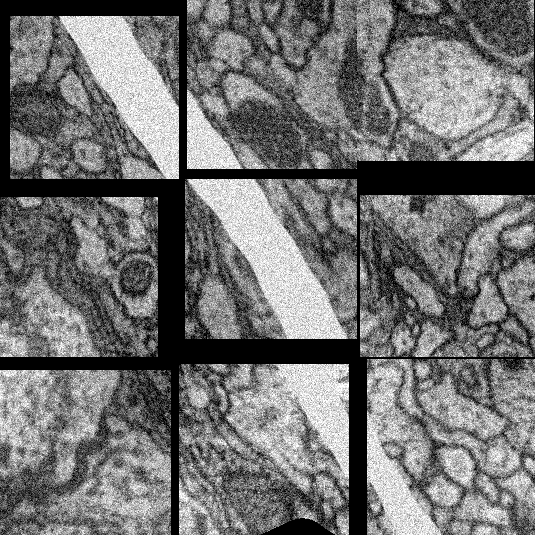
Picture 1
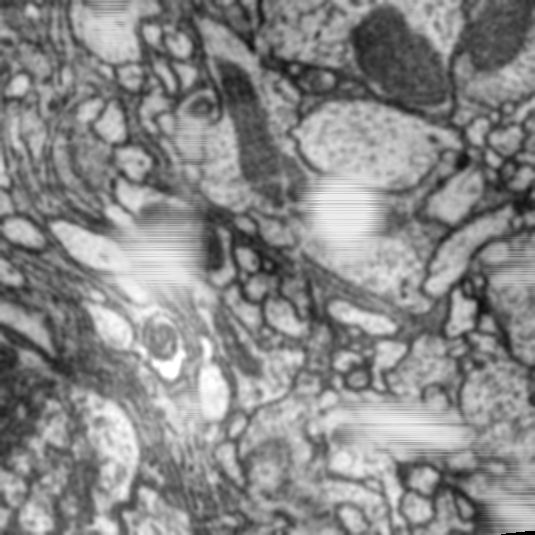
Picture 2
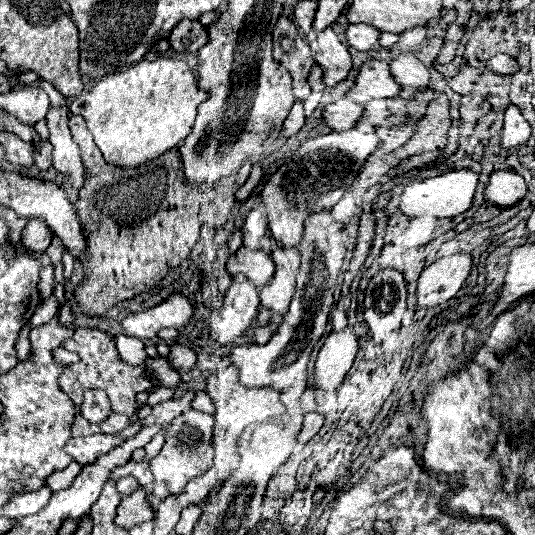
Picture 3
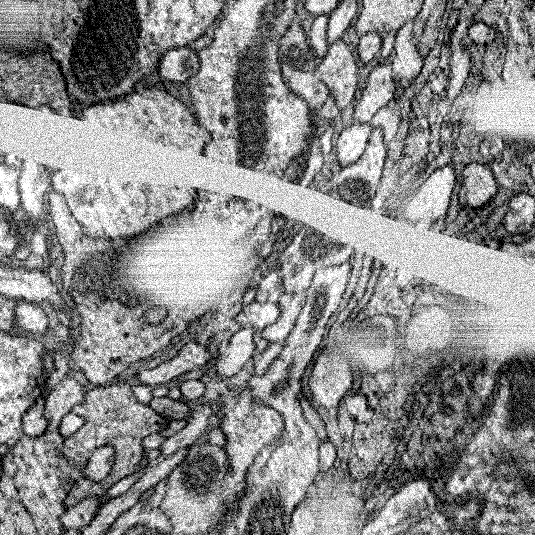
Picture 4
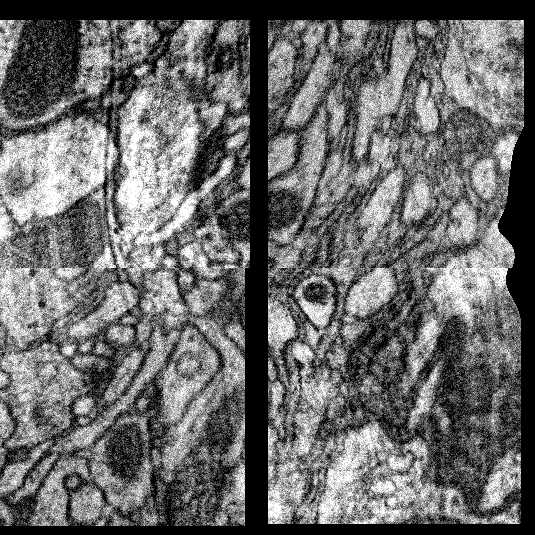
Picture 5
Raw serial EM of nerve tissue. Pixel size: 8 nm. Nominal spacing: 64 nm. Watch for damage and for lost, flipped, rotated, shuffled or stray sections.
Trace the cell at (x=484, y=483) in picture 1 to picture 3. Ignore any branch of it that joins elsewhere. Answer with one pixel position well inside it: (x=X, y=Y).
(x=82, y=534)

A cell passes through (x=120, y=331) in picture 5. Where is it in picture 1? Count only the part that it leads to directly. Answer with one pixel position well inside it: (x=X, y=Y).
(x=401, y=339)

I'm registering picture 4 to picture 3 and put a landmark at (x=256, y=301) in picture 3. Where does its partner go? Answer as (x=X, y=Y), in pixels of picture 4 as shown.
(x=258, y=340)

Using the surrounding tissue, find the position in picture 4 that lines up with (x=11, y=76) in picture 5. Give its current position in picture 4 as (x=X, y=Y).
(x=75, y=49)

